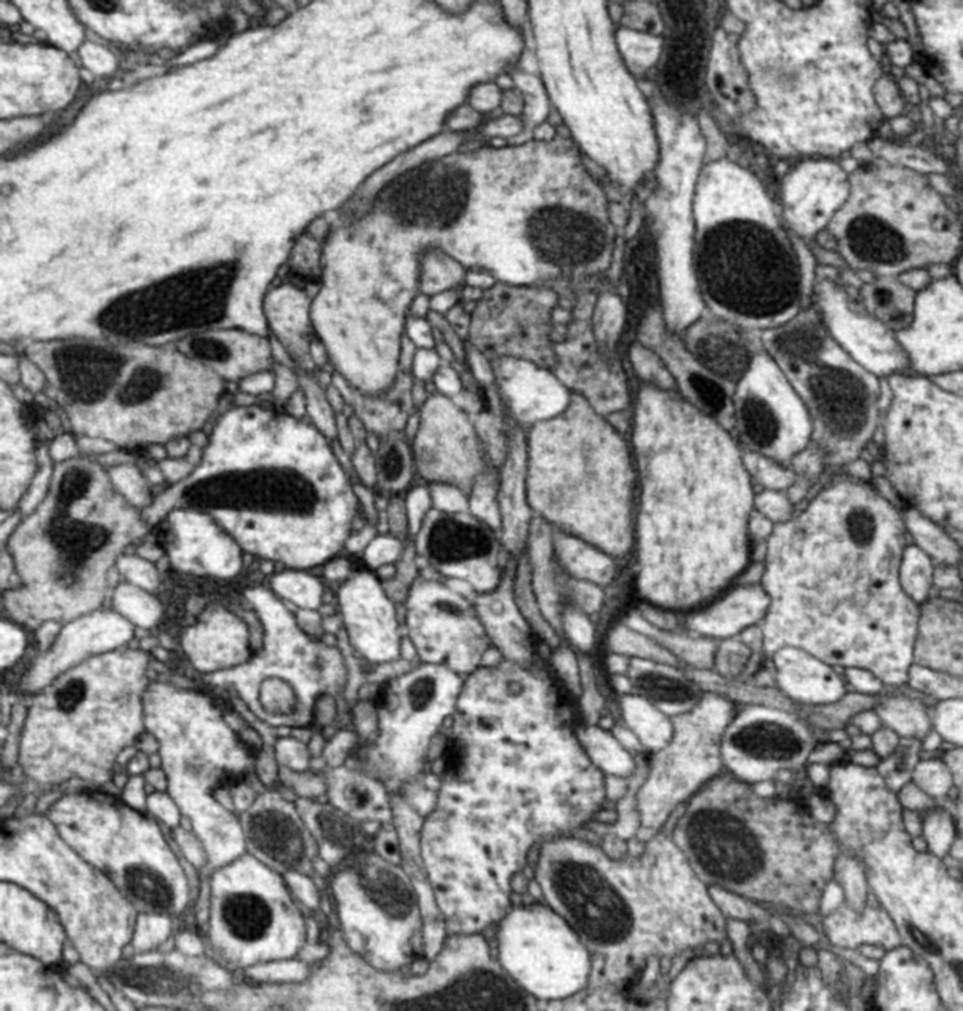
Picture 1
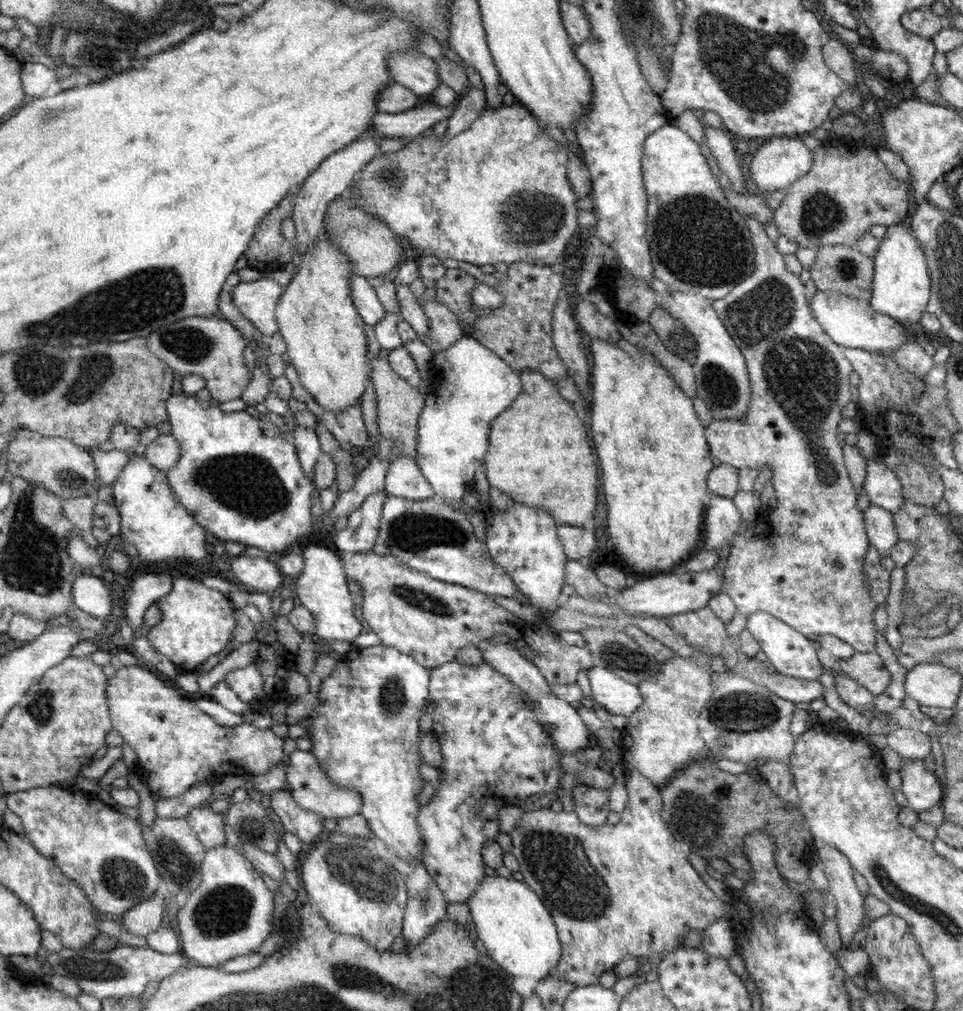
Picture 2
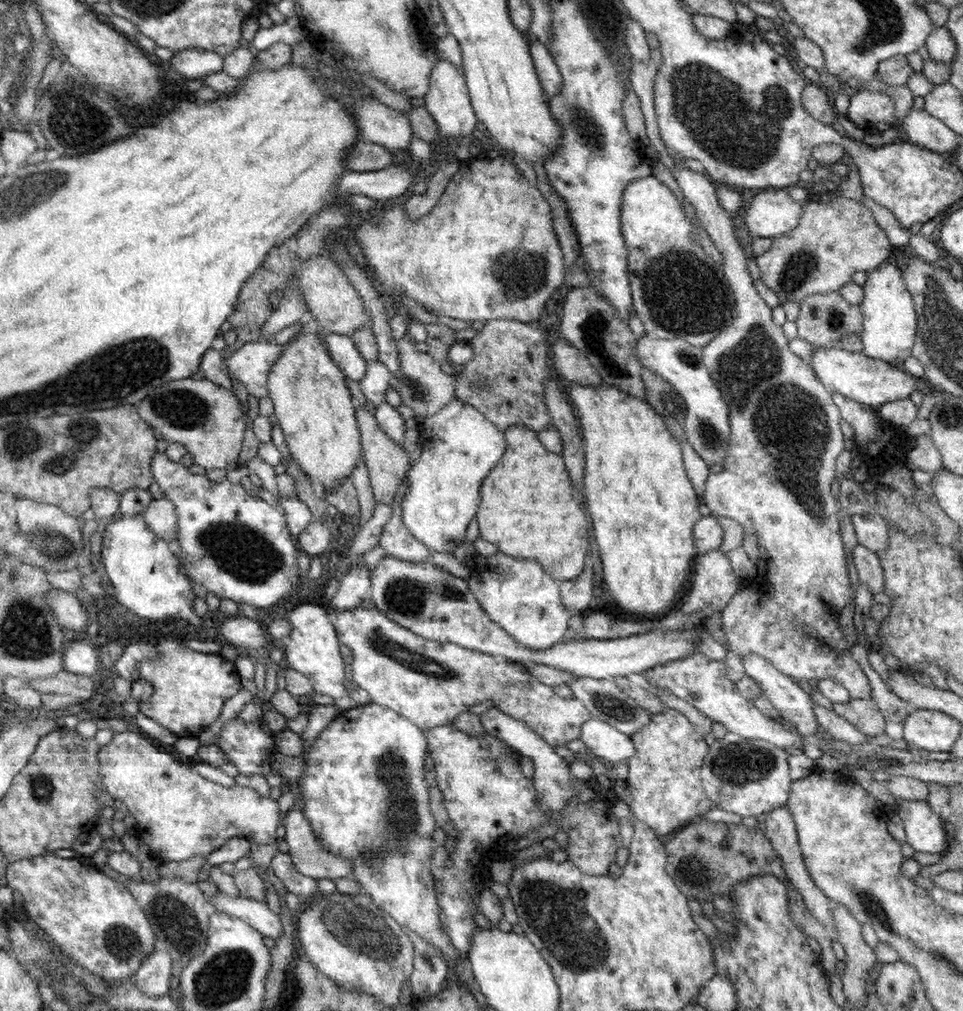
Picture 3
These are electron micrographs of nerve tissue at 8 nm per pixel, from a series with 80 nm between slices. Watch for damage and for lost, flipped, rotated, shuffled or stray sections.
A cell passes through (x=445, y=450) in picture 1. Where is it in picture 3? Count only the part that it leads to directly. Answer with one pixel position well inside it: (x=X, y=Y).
(x=388, y=463)

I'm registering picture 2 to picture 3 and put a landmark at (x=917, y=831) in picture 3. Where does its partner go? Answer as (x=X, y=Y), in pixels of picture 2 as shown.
(x=915, y=785)

